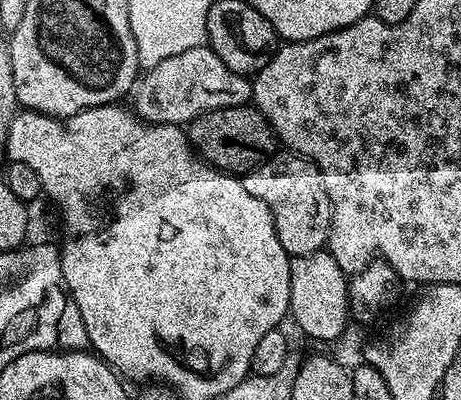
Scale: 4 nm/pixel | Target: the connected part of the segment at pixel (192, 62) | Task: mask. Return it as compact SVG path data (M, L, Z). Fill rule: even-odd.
M202 46L183 50L183 54L171 54L171 58L163 58L159 66L148 69L132 93L131 108L146 124L188 126L195 118L211 110L249 104L252 98L250 77L231 70L212 48Z

